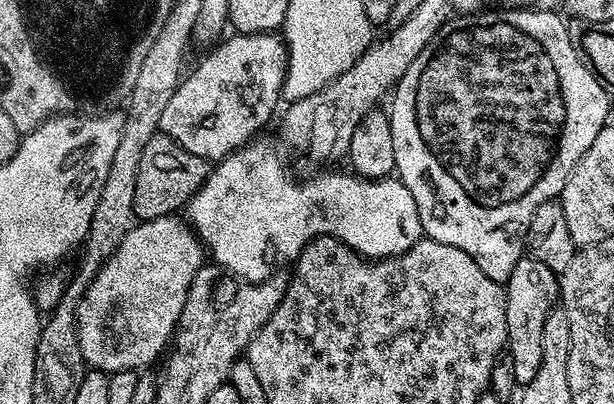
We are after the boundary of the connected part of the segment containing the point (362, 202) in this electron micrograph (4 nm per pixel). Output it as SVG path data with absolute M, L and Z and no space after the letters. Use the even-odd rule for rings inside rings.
M253 138L248 141L244 147L232 152L229 156L224 157L209 171L208 176L204 179L201 188L188 199L186 205L186 220L189 225L194 226L194 231L200 238L201 244L204 245L207 255L212 256L224 268L229 268L236 276L241 276L241 281L250 284L261 284L263 280L269 280L271 276L283 266L284 263L294 262L300 256L303 248L315 240L317 236L332 236L340 240L346 246L350 246L359 256L369 260L385 260L388 256L401 256L410 246L414 246L425 235L426 229L422 226L422 218L418 218L418 206L414 206L414 194L406 190L406 186L398 178L389 178L387 180L362 180L359 176L351 171L344 172L320 172L317 176L312 176L309 180L295 180L292 172L288 169L286 161L280 157L280 152L265 138Z

